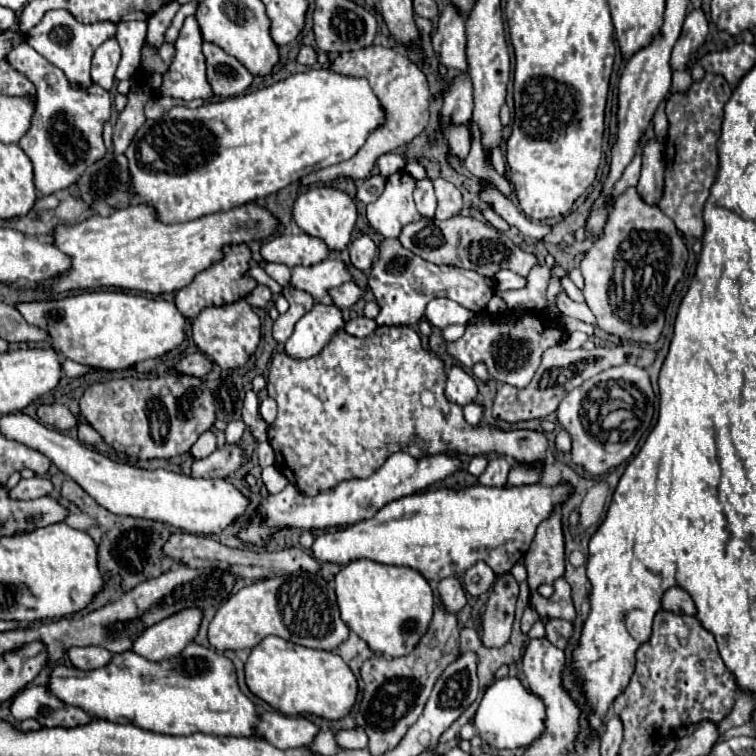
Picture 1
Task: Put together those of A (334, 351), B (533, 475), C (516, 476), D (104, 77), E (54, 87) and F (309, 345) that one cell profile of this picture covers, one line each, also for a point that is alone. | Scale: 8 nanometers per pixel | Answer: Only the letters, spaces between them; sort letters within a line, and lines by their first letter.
A
B C
D
E
F

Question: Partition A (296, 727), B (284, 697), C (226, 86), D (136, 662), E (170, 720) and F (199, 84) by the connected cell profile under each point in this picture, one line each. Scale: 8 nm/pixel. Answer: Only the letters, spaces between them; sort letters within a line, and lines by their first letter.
A
B
C
D E
F

